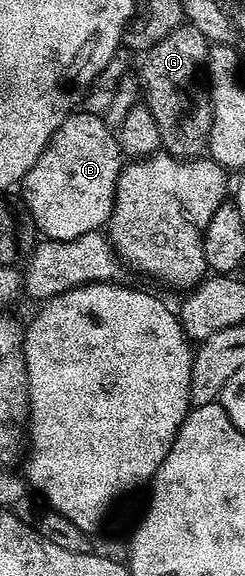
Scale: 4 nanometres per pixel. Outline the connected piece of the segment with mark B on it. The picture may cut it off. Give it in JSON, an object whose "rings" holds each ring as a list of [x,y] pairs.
{"rings":[[[75,111],[62,125],[56,130],[56,134],[48,142],[48,146],[40,154],[40,158],[36,158],[36,162],[32,166],[32,170],[28,170],[28,174],[20,181],[20,195],[22,200],[28,206],[28,210],[34,219],[34,227],[47,240],[71,240],[72,238],[80,238],[80,234],[88,234],[89,232],[97,232],[105,229],[110,223],[110,216],[114,213],[114,195],[116,194],[116,182],[118,175],[122,172],[124,157],[122,149],[118,147],[117,135],[104,122],[105,119],[101,115],[94,115],[84,111]]]}

